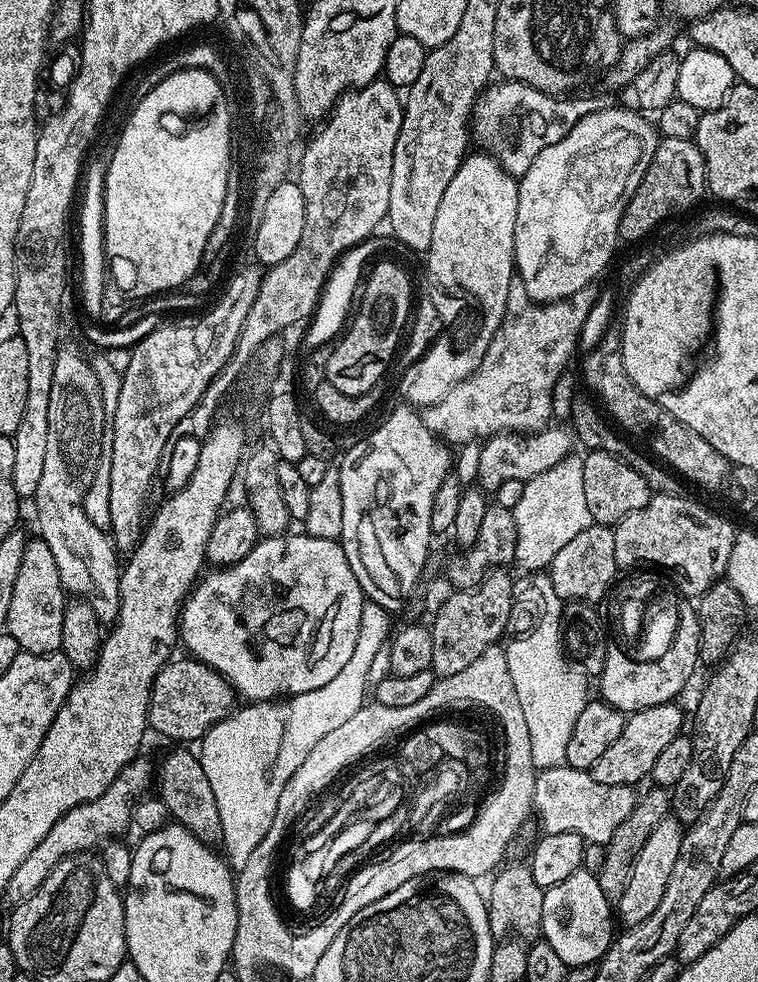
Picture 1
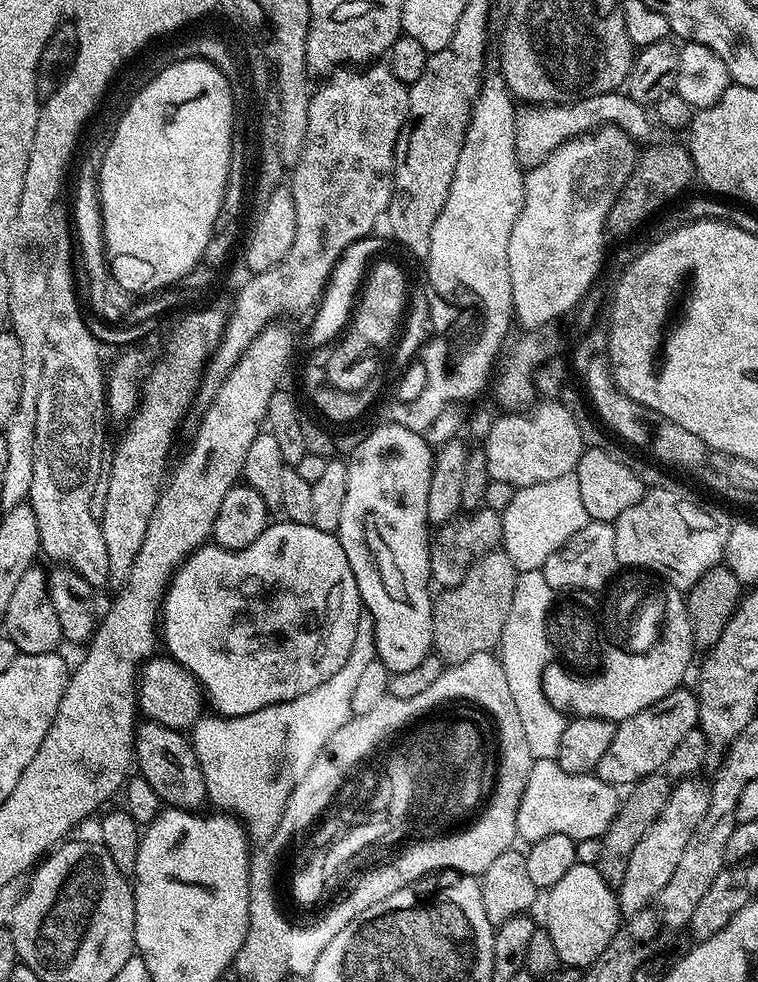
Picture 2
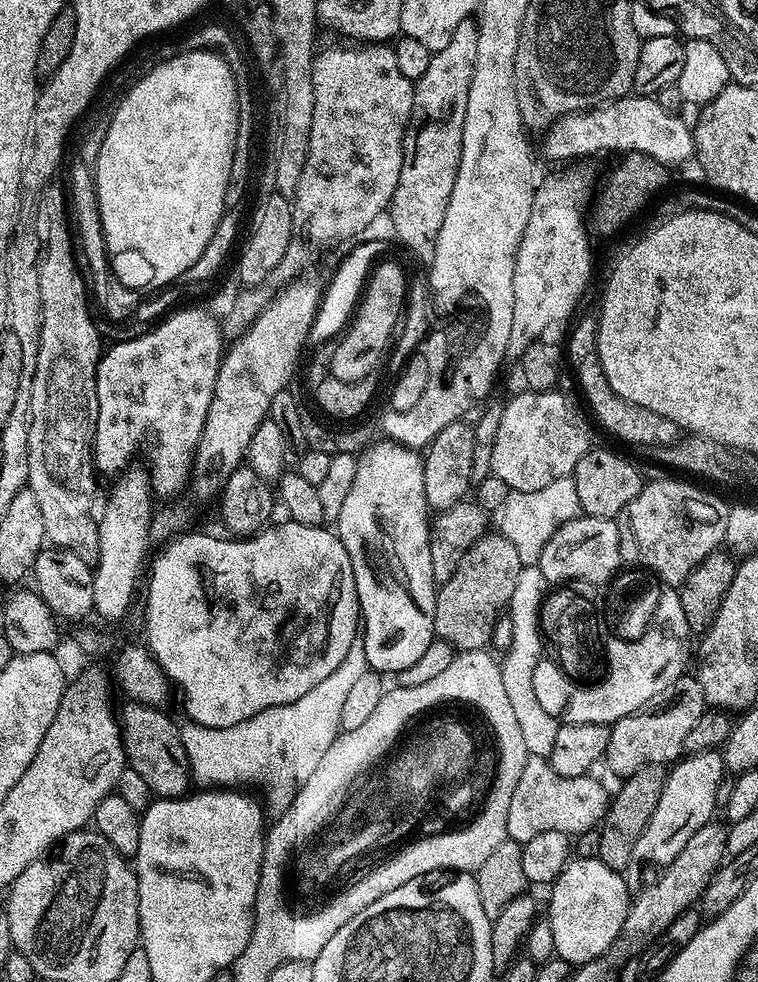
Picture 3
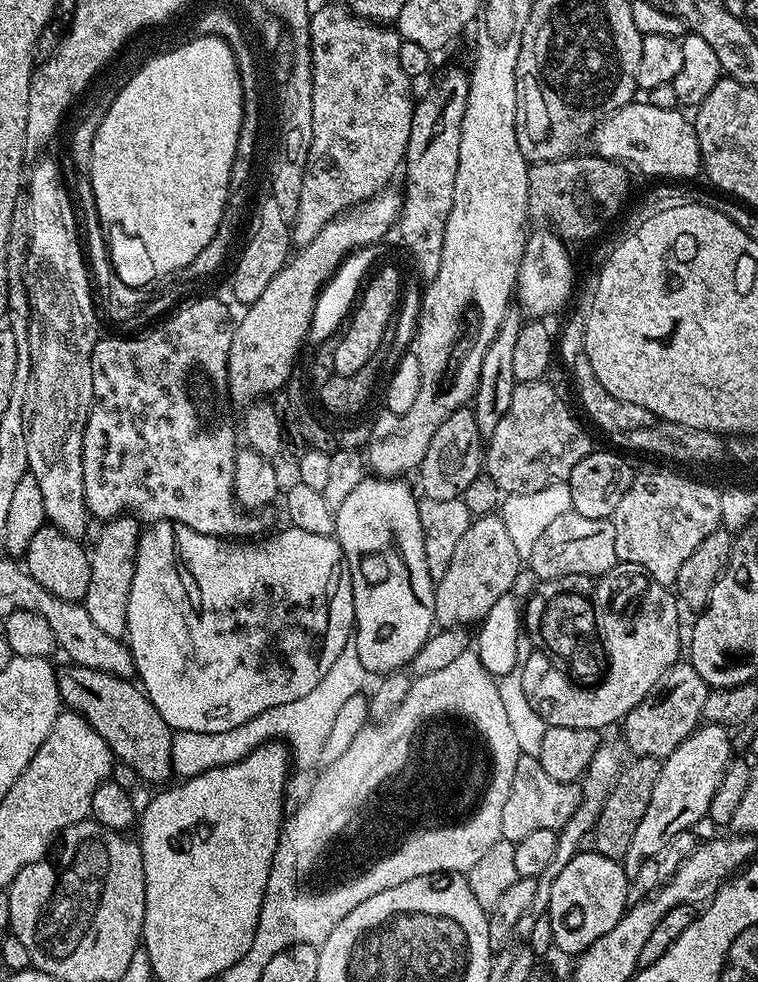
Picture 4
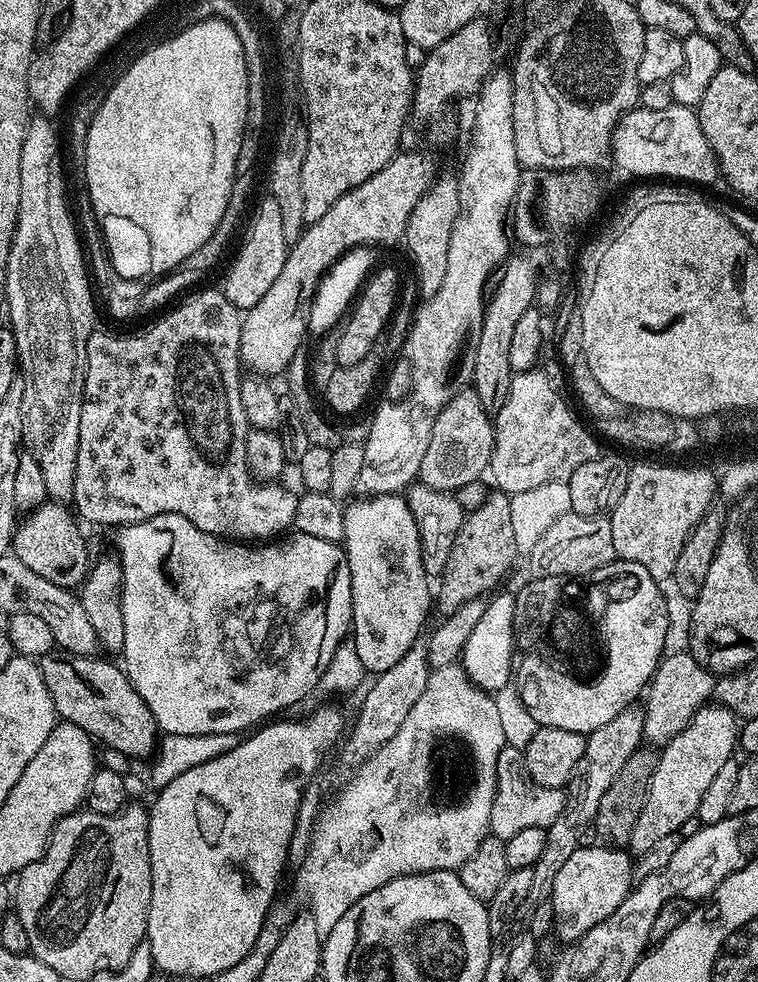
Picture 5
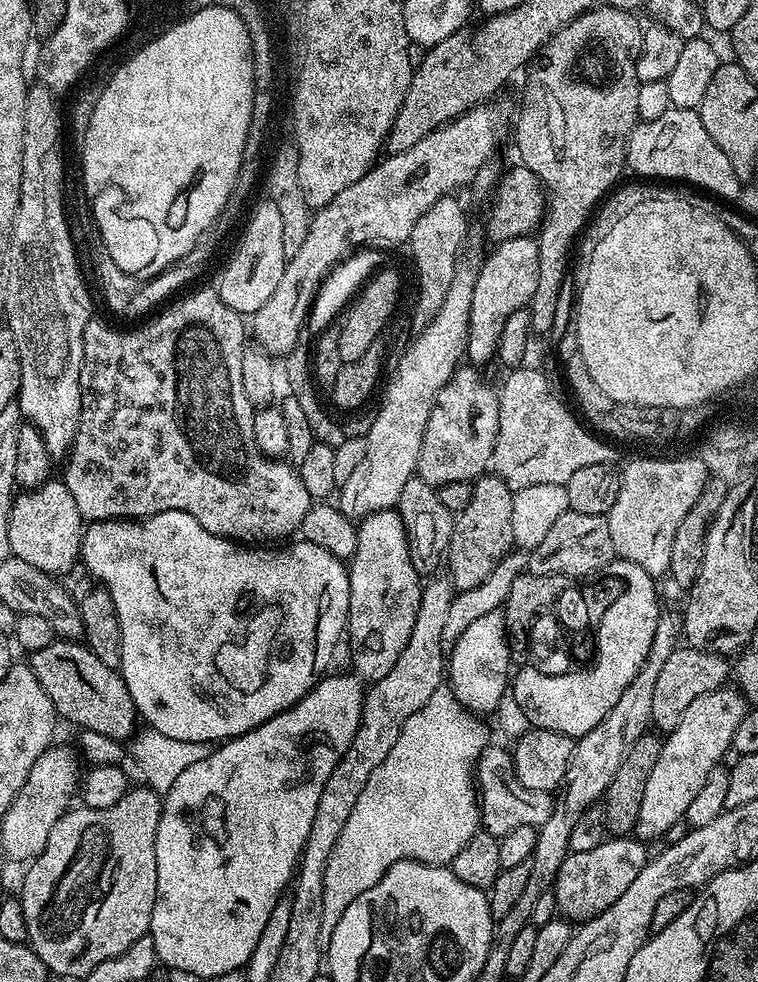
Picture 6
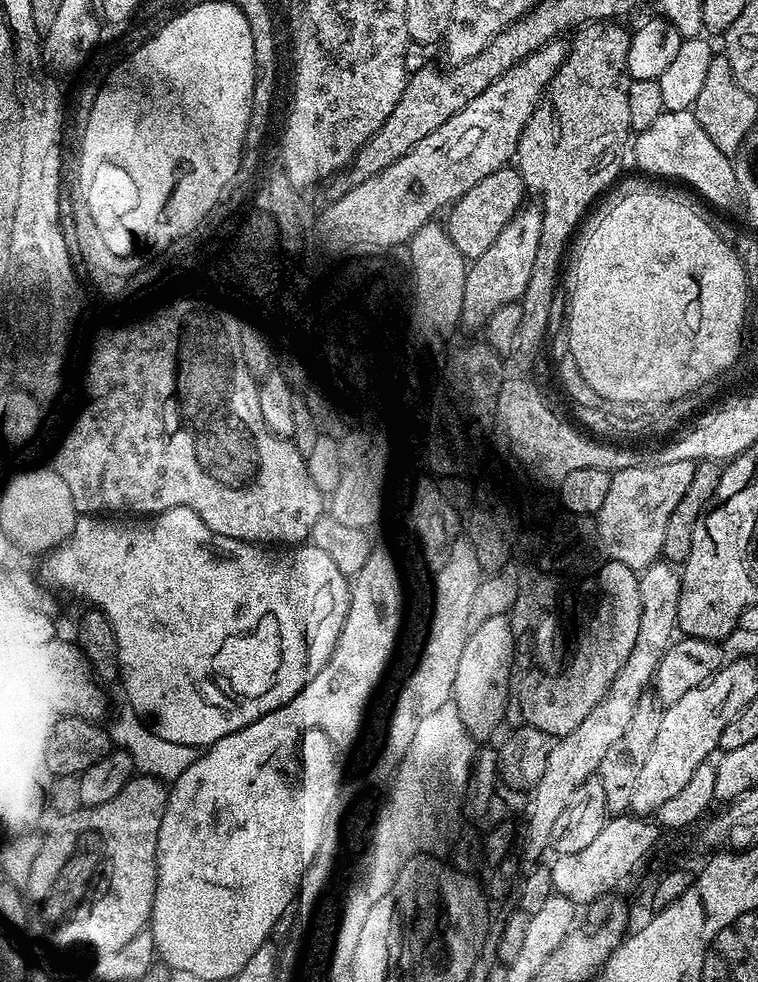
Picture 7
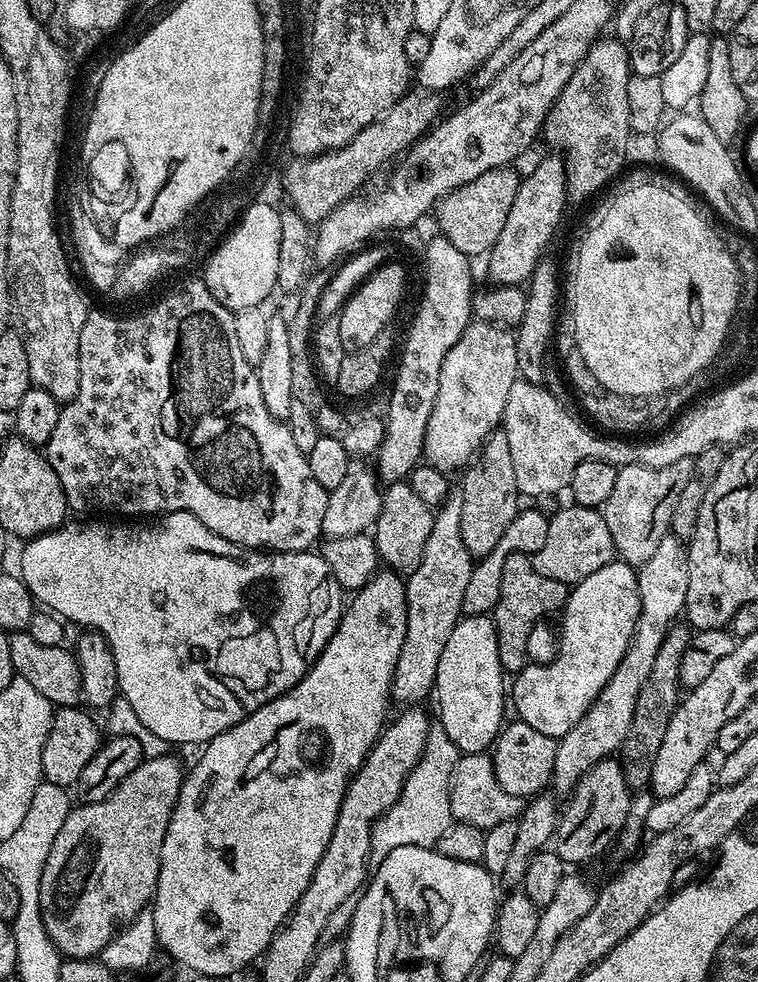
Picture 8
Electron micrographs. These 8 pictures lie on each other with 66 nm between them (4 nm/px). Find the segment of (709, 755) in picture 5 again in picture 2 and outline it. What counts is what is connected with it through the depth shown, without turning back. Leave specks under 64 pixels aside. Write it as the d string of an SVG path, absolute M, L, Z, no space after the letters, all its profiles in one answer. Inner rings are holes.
M700 778L681 779L673 787L666 806L662 806L662 814L658 814L657 820L649 826L634 848L626 876L618 887L621 917L631 918L646 910L646 906L658 894L662 894L666 882L670 882L670 874L674 874L682 858L682 850L686 850L686 842L690 842L690 834L694 834L698 822L702 822L708 809L709 785L696 779Z

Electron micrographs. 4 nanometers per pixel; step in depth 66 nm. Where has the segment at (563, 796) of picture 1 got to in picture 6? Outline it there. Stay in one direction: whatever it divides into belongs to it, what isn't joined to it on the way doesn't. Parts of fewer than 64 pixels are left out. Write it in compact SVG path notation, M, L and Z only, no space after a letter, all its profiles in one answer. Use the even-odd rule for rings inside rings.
M489 746L482 750L480 760L476 764L476 783L481 825L483 831L494 837L510 834L510 830L515 830L518 826L534 826L538 829L552 813L553 793L526 790L526 786L518 782L512 754L507 747L504 749Z

